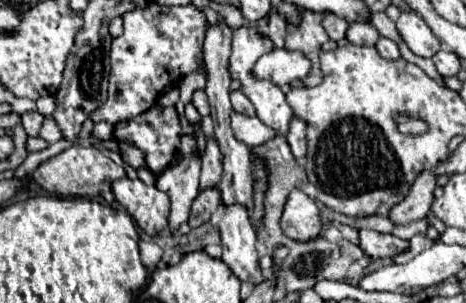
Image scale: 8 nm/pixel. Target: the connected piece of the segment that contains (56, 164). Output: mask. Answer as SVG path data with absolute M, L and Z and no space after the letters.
M73 144L71 148L63 150L61 154L49 158L43 162L35 172L33 180L45 188L47 192L59 194L59 196L99 196L101 192L109 192L111 184L125 176L125 168L113 162L107 154L93 146Z

